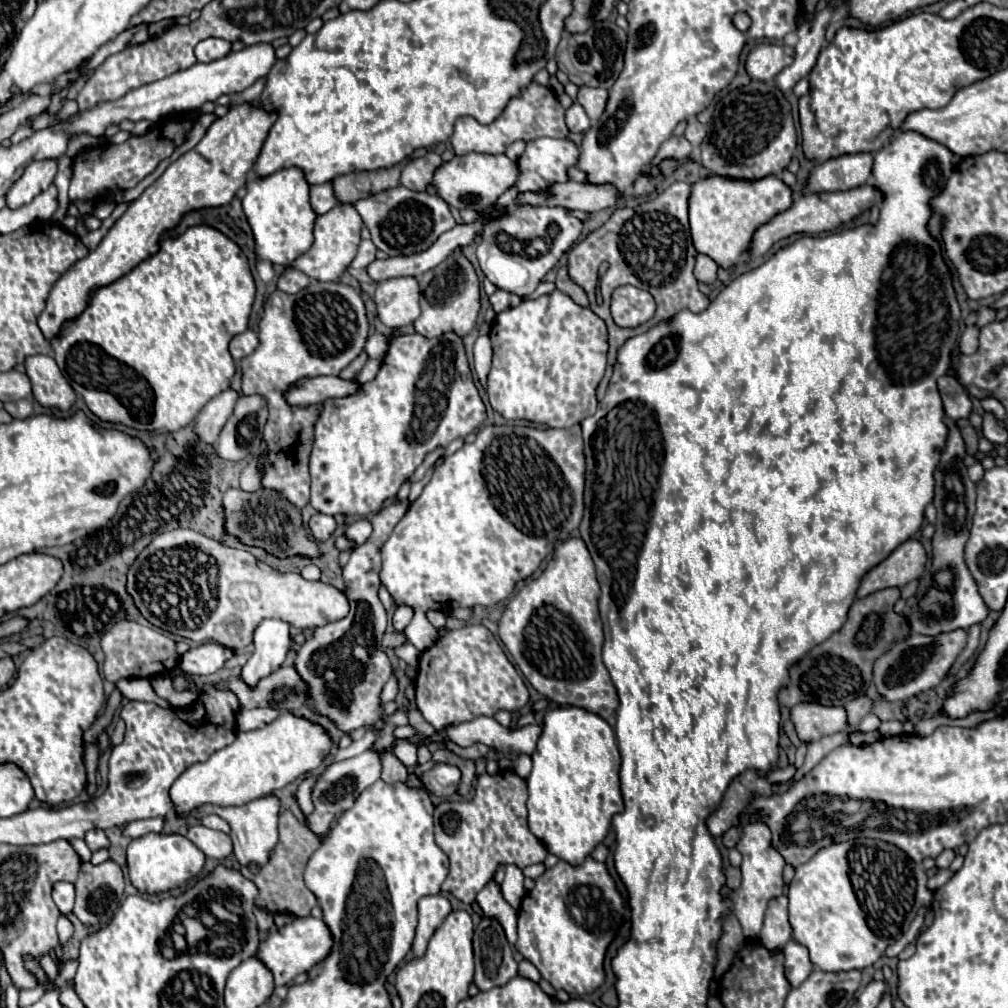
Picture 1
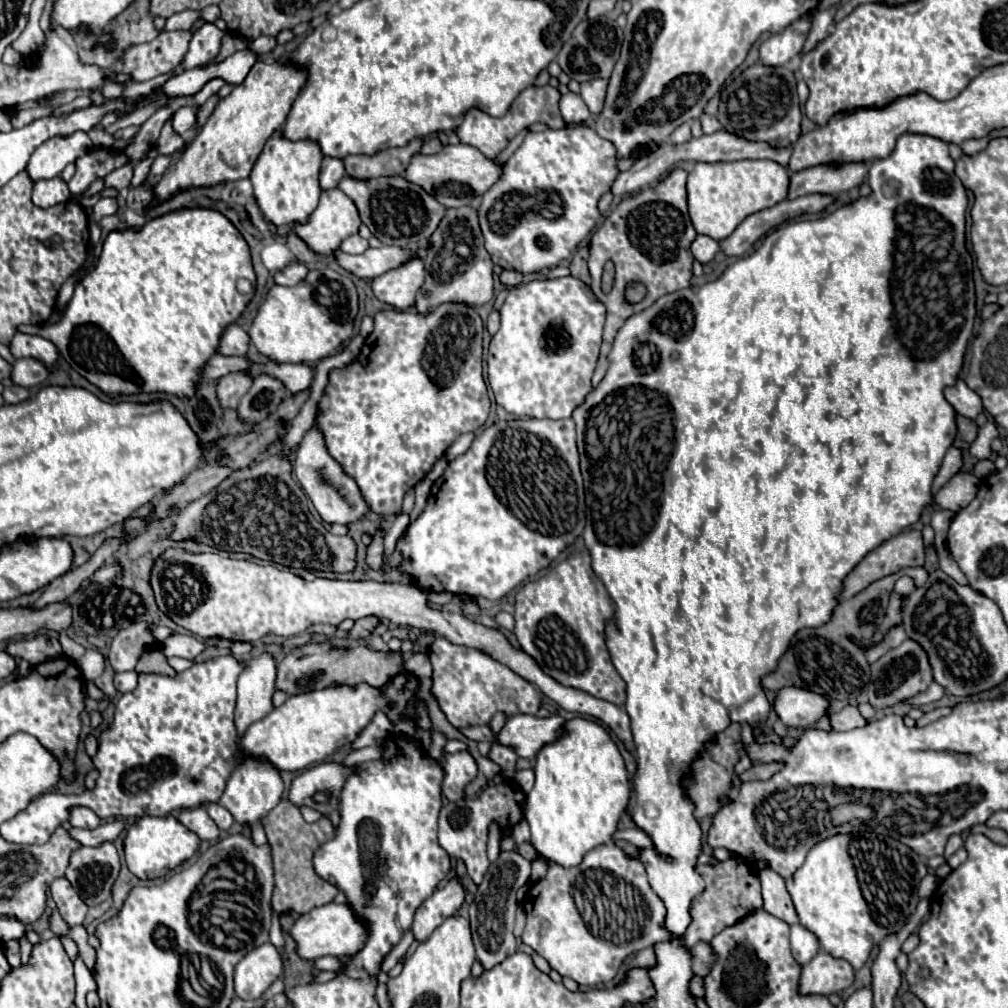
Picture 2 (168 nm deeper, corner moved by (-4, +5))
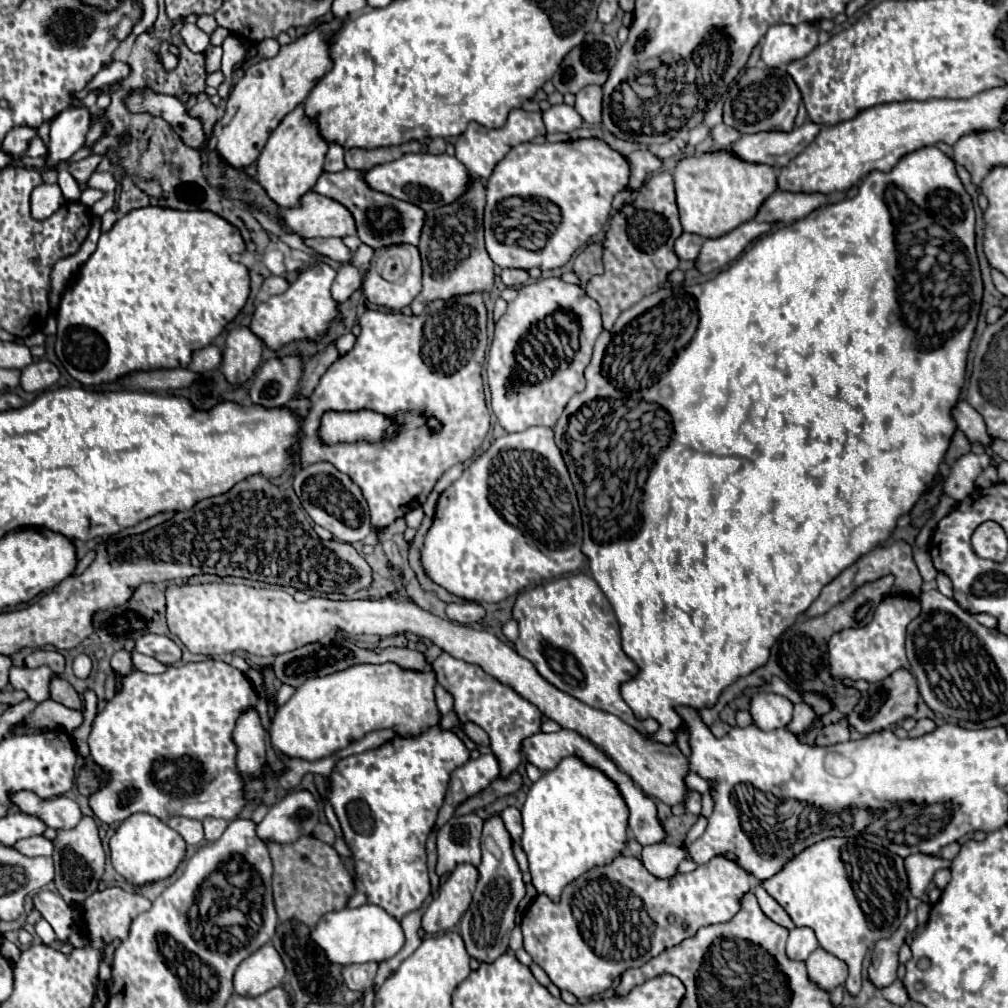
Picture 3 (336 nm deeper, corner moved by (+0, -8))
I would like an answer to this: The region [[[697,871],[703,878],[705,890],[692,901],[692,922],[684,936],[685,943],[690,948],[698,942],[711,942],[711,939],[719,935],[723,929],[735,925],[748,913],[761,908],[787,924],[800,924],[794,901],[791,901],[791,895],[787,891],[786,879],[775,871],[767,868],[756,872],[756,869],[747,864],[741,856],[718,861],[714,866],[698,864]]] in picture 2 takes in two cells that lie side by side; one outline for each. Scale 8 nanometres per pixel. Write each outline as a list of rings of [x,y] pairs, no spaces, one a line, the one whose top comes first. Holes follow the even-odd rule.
[[[741,856],[718,861],[714,866],[698,864],[697,871],[703,878],[705,890],[692,901],[692,922],[684,936],[685,943],[690,948],[698,942],[711,942],[711,939],[719,935],[723,929],[735,925],[748,913],[763,906],[758,872]]]
[[[768,868],[758,872],[758,878],[763,899],[762,909],[787,924],[800,924],[794,901],[791,901],[787,891],[786,879]]]

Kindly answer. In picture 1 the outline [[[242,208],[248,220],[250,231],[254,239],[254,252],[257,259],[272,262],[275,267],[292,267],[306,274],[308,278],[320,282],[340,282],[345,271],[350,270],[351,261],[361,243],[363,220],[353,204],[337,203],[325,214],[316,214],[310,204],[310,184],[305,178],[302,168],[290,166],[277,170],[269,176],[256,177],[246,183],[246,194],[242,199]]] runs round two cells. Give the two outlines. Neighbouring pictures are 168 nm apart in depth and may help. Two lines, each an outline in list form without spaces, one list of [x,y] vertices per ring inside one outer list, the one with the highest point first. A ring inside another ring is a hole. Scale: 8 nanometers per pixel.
[[[290,166],[269,176],[256,177],[246,183],[242,208],[254,239],[257,259],[272,262],[275,267],[290,267],[291,262],[307,251],[314,240],[317,214],[310,204],[310,184],[302,168]]]
[[[337,203],[334,208],[318,214],[314,223],[314,240],[307,251],[297,256],[290,267],[306,274],[308,278],[320,280],[320,282],[340,282],[345,271],[350,270],[351,261],[361,243],[361,230],[364,227],[363,220],[353,204]]]

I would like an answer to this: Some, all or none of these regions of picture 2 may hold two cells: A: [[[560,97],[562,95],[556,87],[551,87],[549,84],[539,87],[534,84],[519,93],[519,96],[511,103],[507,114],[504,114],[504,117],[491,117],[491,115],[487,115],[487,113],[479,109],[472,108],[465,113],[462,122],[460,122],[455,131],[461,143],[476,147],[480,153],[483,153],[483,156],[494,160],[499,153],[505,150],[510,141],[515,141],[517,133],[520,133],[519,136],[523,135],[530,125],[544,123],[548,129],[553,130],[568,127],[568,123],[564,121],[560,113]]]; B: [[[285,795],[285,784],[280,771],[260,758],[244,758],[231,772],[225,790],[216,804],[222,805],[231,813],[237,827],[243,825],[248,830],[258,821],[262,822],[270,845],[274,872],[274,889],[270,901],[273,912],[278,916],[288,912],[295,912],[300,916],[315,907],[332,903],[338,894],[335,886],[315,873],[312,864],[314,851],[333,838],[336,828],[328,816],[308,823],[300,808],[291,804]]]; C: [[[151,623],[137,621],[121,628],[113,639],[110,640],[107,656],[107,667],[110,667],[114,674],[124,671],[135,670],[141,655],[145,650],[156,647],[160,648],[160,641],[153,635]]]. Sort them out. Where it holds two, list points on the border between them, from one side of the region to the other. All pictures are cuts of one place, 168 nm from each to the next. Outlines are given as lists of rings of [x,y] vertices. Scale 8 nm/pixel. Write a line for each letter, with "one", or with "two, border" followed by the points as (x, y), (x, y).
A: one
B: two, border (285, 796), (266, 814), (262, 821)
C: one

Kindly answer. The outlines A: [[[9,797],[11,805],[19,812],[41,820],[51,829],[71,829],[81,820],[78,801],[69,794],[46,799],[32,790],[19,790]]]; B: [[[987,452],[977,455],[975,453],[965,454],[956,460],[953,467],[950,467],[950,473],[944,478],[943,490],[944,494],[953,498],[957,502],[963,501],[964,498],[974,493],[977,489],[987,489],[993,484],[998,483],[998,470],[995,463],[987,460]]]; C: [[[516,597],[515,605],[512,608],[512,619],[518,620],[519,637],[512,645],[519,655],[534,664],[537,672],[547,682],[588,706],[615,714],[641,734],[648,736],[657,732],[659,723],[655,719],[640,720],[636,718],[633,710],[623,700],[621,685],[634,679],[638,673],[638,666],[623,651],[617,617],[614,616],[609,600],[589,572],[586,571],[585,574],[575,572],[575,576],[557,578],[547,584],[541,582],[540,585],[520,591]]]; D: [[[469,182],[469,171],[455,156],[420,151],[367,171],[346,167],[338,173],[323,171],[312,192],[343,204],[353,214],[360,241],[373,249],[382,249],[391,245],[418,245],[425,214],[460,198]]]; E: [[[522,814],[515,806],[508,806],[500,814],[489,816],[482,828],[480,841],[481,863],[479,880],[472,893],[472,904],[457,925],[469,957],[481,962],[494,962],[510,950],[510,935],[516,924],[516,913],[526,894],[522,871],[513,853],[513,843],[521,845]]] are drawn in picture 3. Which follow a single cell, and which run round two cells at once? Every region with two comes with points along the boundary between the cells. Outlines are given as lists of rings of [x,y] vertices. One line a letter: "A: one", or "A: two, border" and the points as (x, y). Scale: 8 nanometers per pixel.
A: one
B: two, border (989, 462), (974, 481), (977, 488)
C: one
D: two, border (361, 172), (362, 179), (372, 189), (409, 201), (426, 212)
E: two, border (500, 815), (505, 824), (506, 831), (514, 842)

